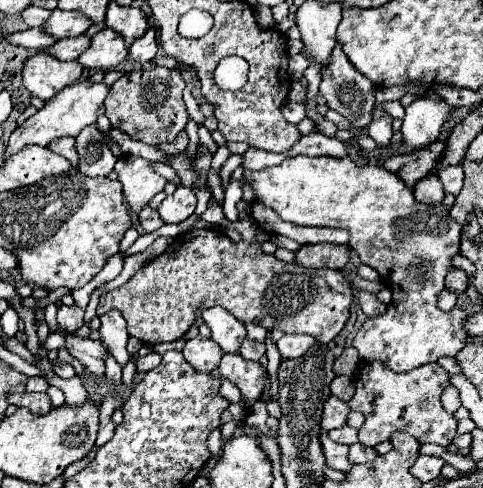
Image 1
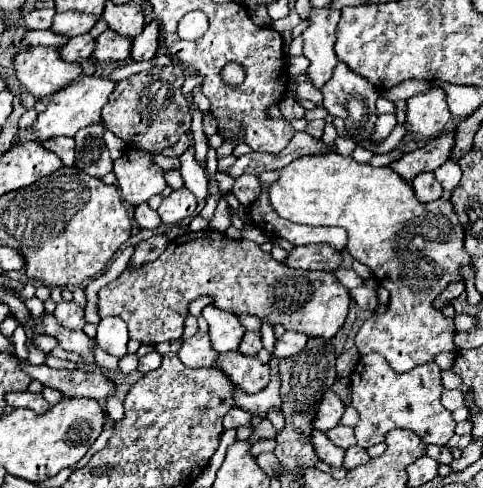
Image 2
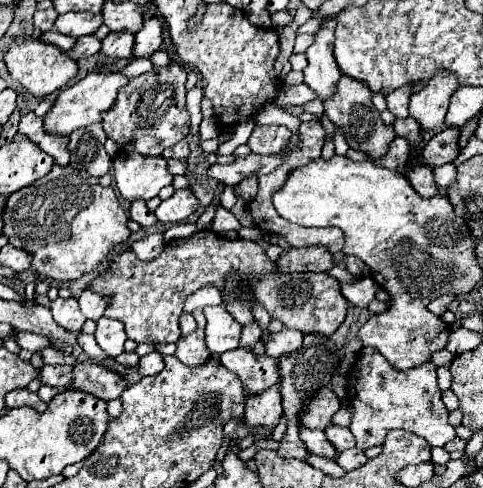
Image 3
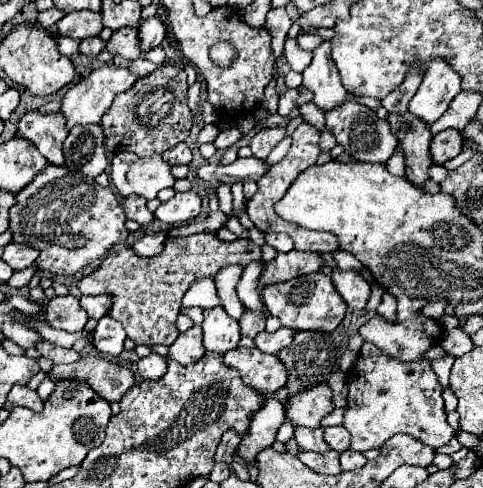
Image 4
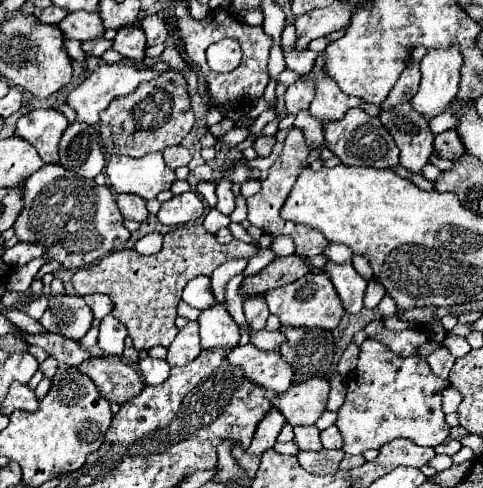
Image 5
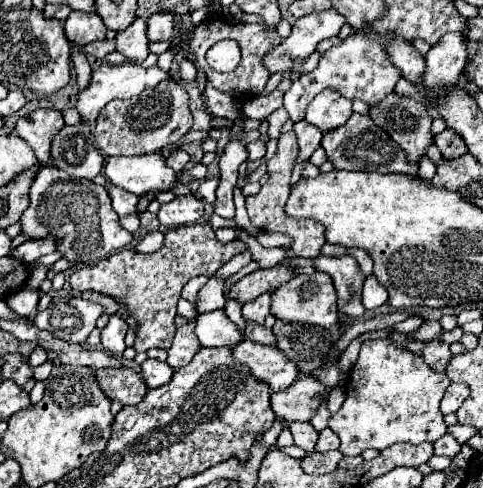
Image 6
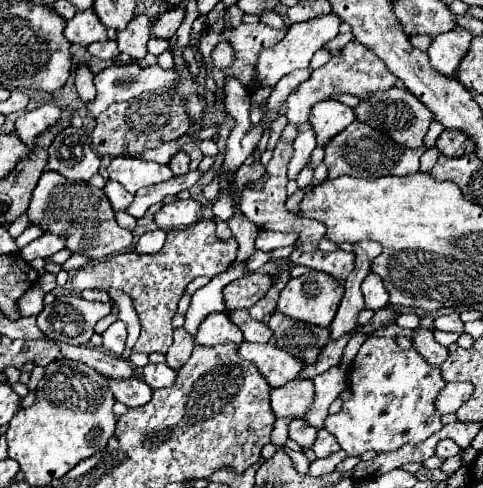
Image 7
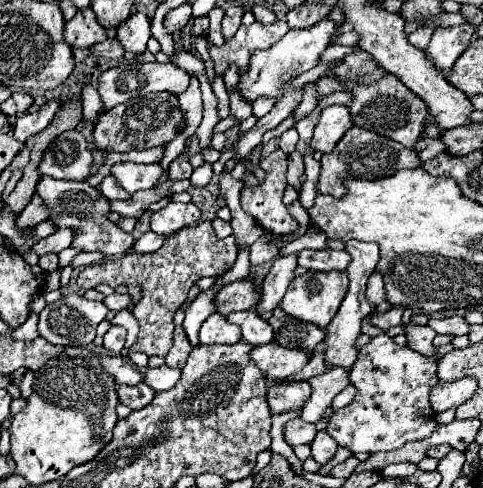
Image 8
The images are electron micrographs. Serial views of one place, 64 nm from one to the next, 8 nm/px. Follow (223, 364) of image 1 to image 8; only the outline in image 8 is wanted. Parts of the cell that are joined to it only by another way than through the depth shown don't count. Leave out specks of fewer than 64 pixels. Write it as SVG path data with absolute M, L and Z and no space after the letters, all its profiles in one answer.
M270 342L270 344L264 344L264 346L256 346L250 352L250 358L256 362L256 366L264 374L268 374L270 380L280 382L286 376L302 370L304 364L308 364L310 354L300 350L300 348L290 350L290 348L276 344L276 342Z

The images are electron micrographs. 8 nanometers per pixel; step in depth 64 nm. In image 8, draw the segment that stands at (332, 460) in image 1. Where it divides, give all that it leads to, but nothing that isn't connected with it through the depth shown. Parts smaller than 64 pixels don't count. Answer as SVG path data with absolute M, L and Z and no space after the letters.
M294 418L284 426L284 440L288 442L288 446L310 444L314 436L316 436L316 426L304 422L302 418Z

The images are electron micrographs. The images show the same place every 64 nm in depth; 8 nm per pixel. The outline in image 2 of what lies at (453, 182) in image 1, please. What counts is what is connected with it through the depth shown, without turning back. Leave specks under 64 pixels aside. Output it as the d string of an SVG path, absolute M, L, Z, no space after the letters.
M448 160L446 164L442 164L442 166L434 172L434 176L436 176L436 180L440 182L440 186L442 186L444 190L454 190L454 188L458 186L460 178L462 178L462 170L460 170L460 166L458 166L456 162Z

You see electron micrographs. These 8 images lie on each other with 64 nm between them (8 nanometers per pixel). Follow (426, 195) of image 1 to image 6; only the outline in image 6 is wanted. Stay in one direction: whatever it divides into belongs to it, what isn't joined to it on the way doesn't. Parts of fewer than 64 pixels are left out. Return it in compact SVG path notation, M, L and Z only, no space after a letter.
M390 92L388 96L384 96L378 104L372 104L368 110L368 116L372 118L372 122L376 126L380 126L384 132L390 132L390 138L394 142L398 142L406 152L408 152L408 160L422 160L424 158L424 150L434 142L432 132L430 132L430 124L432 124L432 116L426 108L426 104L418 102L418 98L412 96L400 96L396 92Z

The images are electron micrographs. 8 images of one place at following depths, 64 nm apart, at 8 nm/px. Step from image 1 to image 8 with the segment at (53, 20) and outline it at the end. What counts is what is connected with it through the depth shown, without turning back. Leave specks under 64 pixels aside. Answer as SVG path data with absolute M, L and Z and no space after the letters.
M90 8L78 10L64 26L64 40L72 48L90 48L106 40L106 28L102 28Z

